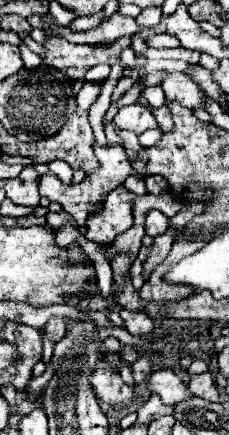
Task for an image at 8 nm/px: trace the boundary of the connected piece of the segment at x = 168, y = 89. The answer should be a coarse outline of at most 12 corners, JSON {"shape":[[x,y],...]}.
{"shape":[[168,74],[162,88],[168,100],[190,110],[208,98],[188,74]]}

